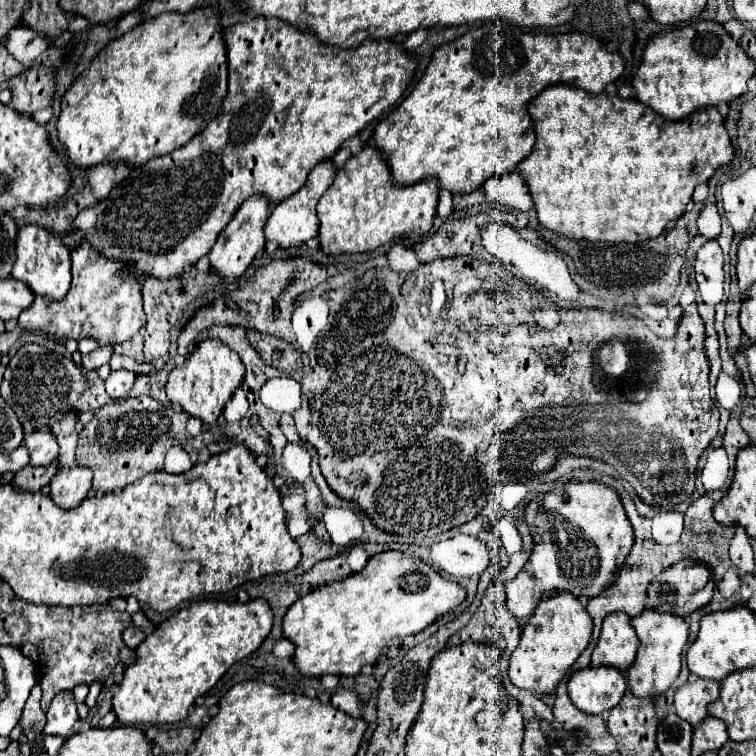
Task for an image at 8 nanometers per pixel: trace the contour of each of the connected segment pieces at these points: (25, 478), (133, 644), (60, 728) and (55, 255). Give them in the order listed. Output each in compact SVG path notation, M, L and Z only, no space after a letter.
M57 460L49 466L25 466L15 474L11 484L19 492L39 492L45 484L51 482L51 474L55 476L55 472L57 472Z
M129 626L125 632L123 632L123 642L133 650L133 648L137 648L141 642L143 642L143 638L145 638L145 634L139 630L139 628L135 628L135 626Z
M69 690L59 692L53 698L45 716L47 716L47 724L45 724L47 734L59 734L63 738L69 738L73 734L73 724L79 720L73 692Z
M23 226L17 236L17 260L11 272L13 278L25 282L35 296L47 296L51 300L63 300L71 286L71 256L63 240L39 226Z

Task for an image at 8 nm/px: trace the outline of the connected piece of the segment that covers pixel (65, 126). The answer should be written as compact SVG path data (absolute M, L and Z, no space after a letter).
M197 8L189 14L179 14L179 12L163 12L155 18L143 20L139 22L131 32L123 34L121 38L111 40L91 62L91 66L79 76L75 78L75 82L71 84L71 88L65 92L65 96L61 98L61 114L57 120L57 136L59 142L65 146L69 160L79 166L79 168L93 168L99 164L127 164L129 168L139 168L143 164L147 164L153 158L159 156L167 156L171 154L175 148L181 148L185 142L189 142L197 132L201 132L209 120L213 120L219 112L219 106L227 94L227 64L225 64L225 42L221 36L223 28L219 24L219 12L217 8Z

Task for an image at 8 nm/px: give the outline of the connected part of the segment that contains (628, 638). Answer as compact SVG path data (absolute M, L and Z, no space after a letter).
M623 612L609 614L603 620L599 642L591 656L591 666L613 666L621 672L629 668L639 648L637 634L631 628L631 618Z

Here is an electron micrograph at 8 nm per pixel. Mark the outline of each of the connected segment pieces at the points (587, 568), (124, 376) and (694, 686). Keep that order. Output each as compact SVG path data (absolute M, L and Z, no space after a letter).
M573 480L565 482L563 494L559 490L553 490L543 494L541 498L535 498L525 506L523 516L527 526L533 530L533 538L537 542L525 568L513 580L505 582L507 608L515 618L529 618L537 608L541 596L549 590L569 590L579 598L597 596L601 590L607 588L607 582L613 580L611 576L615 576L621 570L621 564L625 564L625 558L633 546L633 528L625 514L621 498L613 488L601 482L593 482L593 486L581 486L581 482L573 482Z
M115 370L105 380L105 390L107 390L107 394L111 398L123 398L133 388L133 382L135 382L135 372L131 372L131 370Z
M689 676L687 684L683 684L675 692L675 712L691 726L695 726L707 716L707 704L717 700L717 694L719 694L719 682Z

